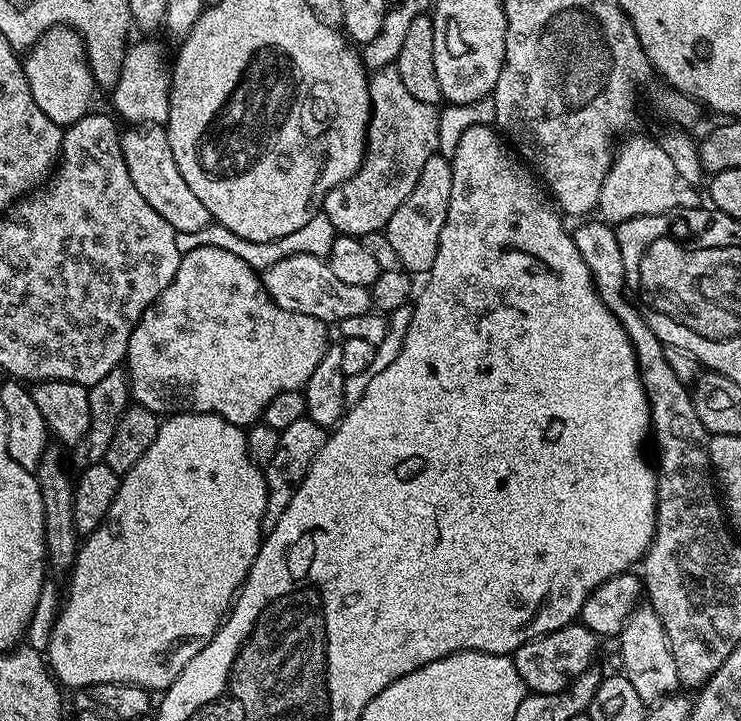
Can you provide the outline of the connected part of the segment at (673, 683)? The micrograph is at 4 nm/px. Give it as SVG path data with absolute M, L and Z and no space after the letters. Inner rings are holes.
M637 606L624 623L618 637L620 643L620 664L622 674L638 690L638 698L645 702L659 702L665 696L673 695L681 687L678 678L678 666L674 662L674 654L670 650L670 642L666 638L666 630L662 626L662 618L651 606Z

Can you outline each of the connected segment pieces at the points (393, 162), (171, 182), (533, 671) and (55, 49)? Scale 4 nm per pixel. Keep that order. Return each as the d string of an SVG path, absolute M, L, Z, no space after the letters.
M396 67L375 69L368 77L368 93L372 113L368 119L368 140L364 144L364 161L349 180L334 186L334 190L326 194L322 205L326 218L330 218L330 222L341 236L361 237L371 232L383 232L394 210L398 210L398 206L402 206L402 202L410 198L410 190L418 186L418 174L422 174L422 165L438 152L440 113L437 105L413 98L406 91L406 86L402 82L402 77L398 75Z
M145 122L129 129L129 132L125 131L121 135L120 145L122 158L126 158L126 170L130 170L130 178L134 181L138 194L142 194L142 198L146 198L146 202L150 202L150 206L154 206L154 210L158 210L158 214L162 214L162 218L166 218L166 222L170 222L178 234L200 232L207 224L211 225L213 218L210 210L206 210L206 206L202 206L202 201L194 195L194 190L186 186L186 178L182 178L182 170L178 170L178 162L174 162L174 150L170 150L167 127L160 122Z
M573 622L536 640L526 642L514 653L516 669L529 693L545 696L561 692L575 682L583 672L593 667L598 638L584 624Z
M57 26L46 29L38 42L27 49L22 63L26 82L30 82L30 94L34 94L34 102L38 102L38 110L42 110L46 118L58 125L67 126L88 115L93 107L92 67L84 53L83 39L73 28Z

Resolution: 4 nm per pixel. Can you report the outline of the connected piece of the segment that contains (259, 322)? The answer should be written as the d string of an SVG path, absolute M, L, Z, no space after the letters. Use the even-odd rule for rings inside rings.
M204 244L201 248L190 249L189 252L187 249L180 257L178 270L174 274L170 286L166 286L166 290L162 290L162 294L158 294L158 298L144 311L142 318L136 323L136 328L130 334L126 371L128 384L132 387L132 400L139 407L157 414L212 412L215 416L226 418L226 422L231 424L251 426L263 417L270 398L278 398L278 394L282 394L286 390L303 389L310 374L314 374L314 369L318 367L318 362L322 362L324 351L328 349L330 343L328 332L330 332L329 325L323 324L318 318L310 318L310 314L294 314L294 310L282 310L282 306L278 306L269 298L257 269L242 262L242 258L238 258L238 254L234 254L231 247L215 248L212 244Z

